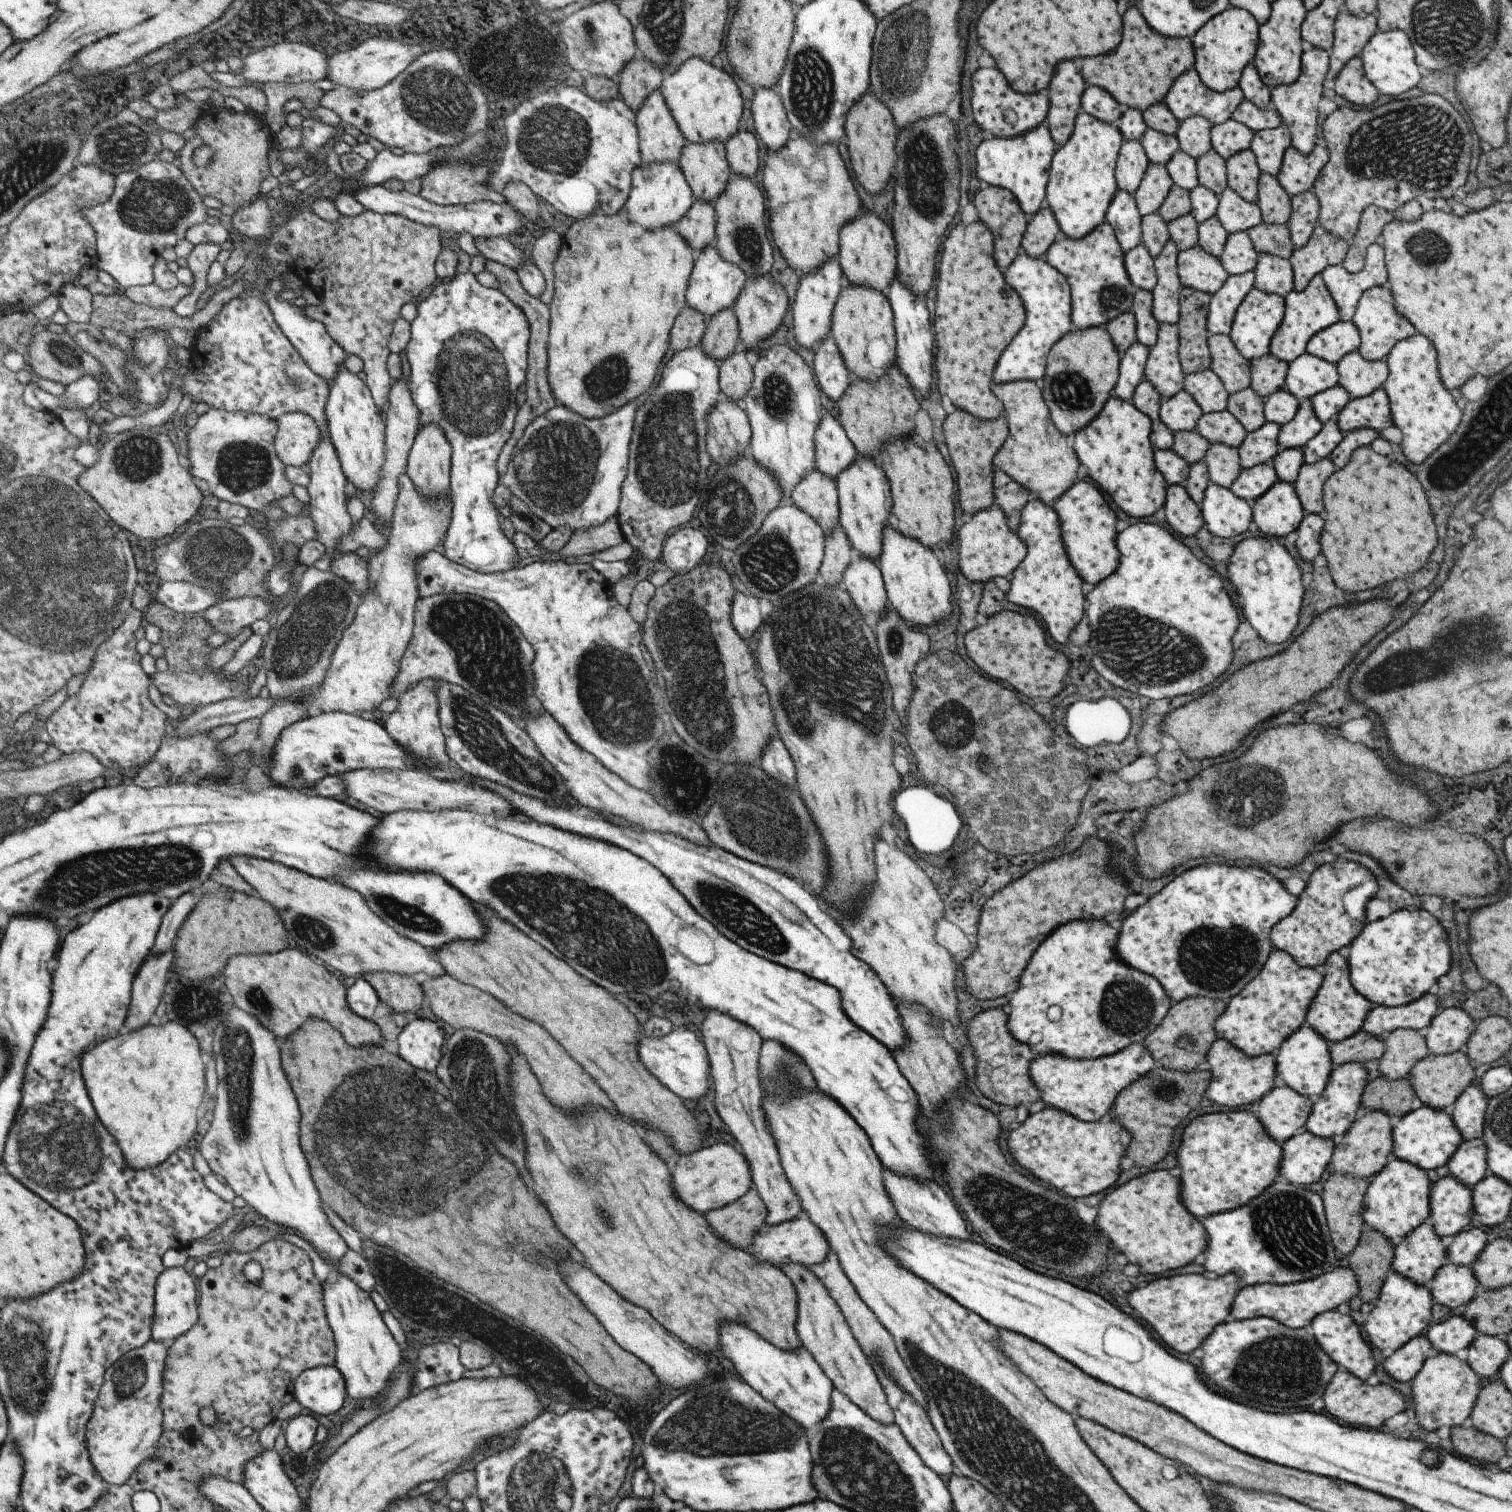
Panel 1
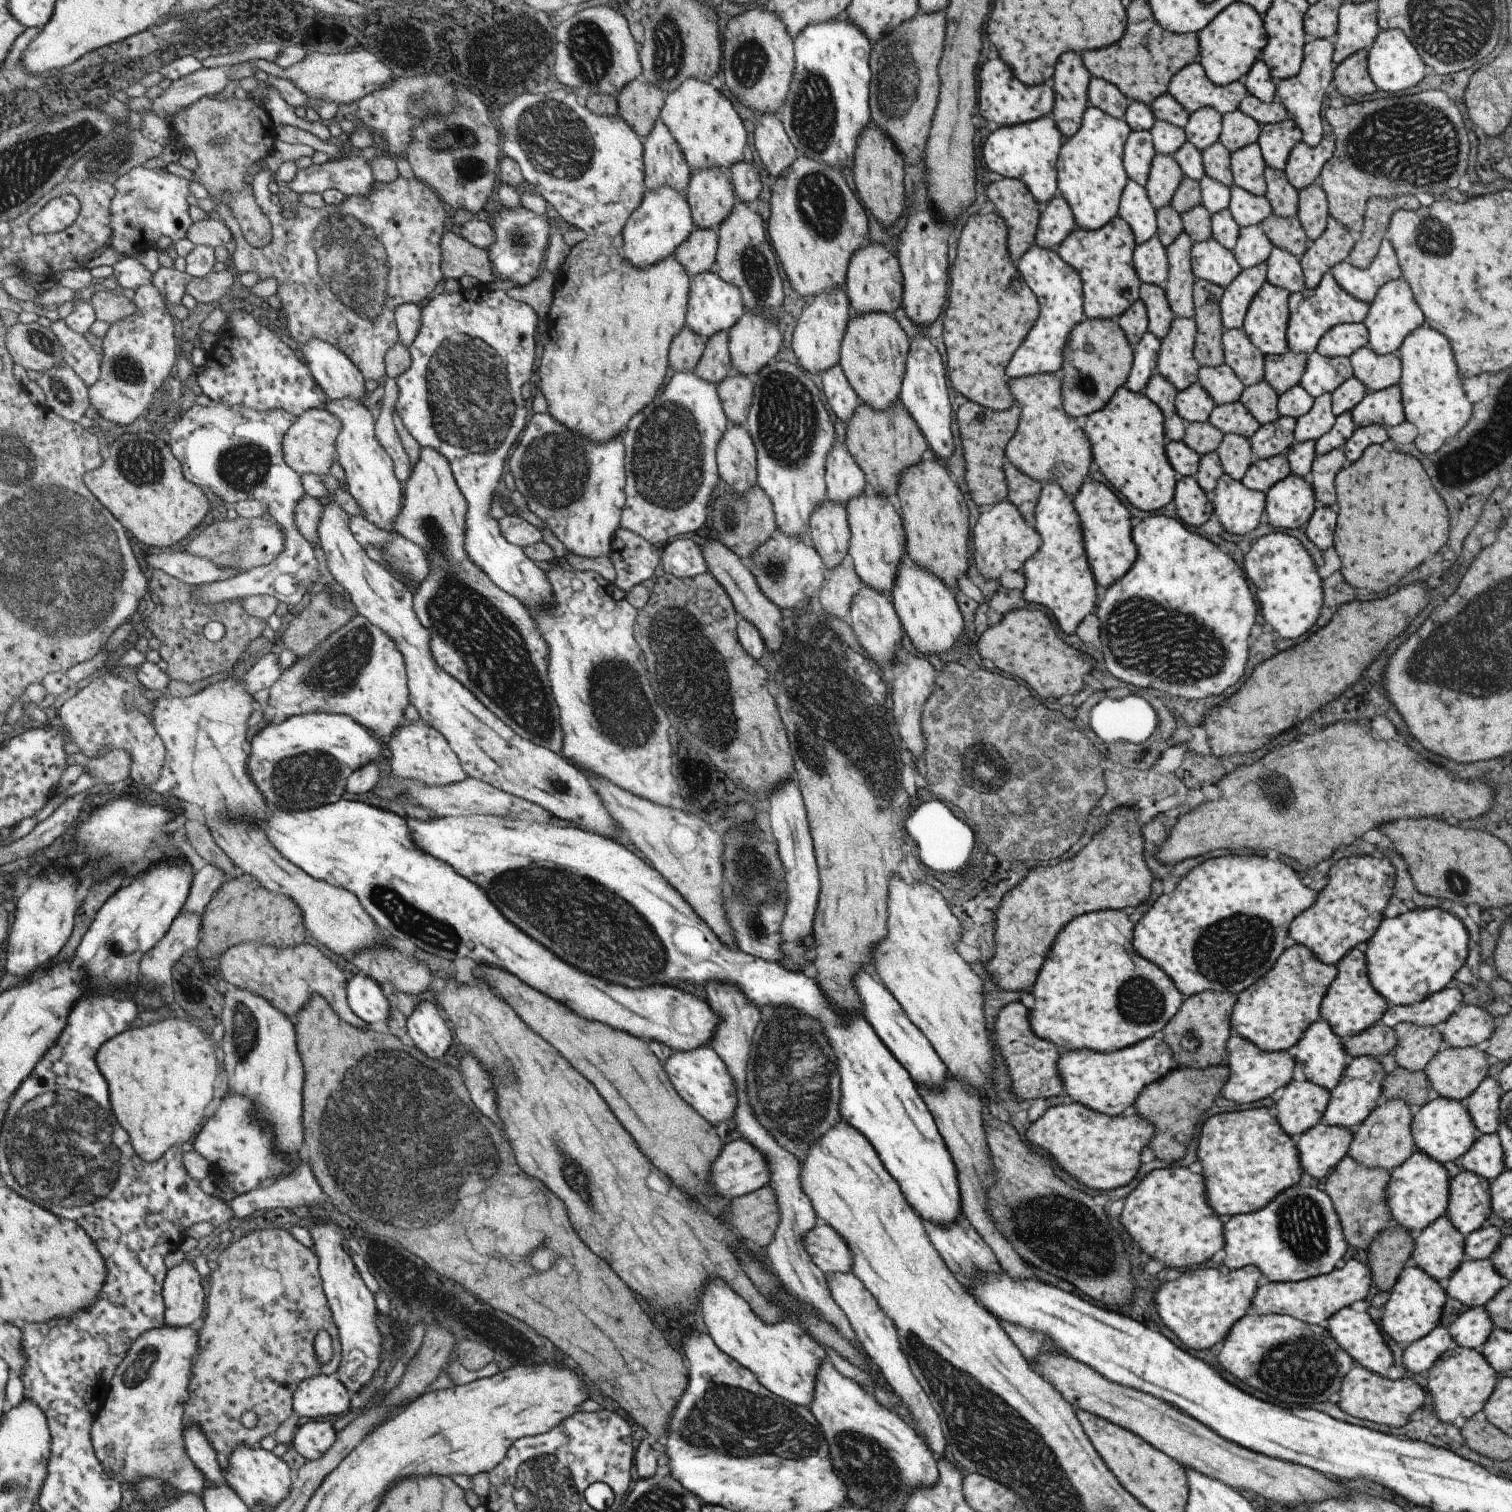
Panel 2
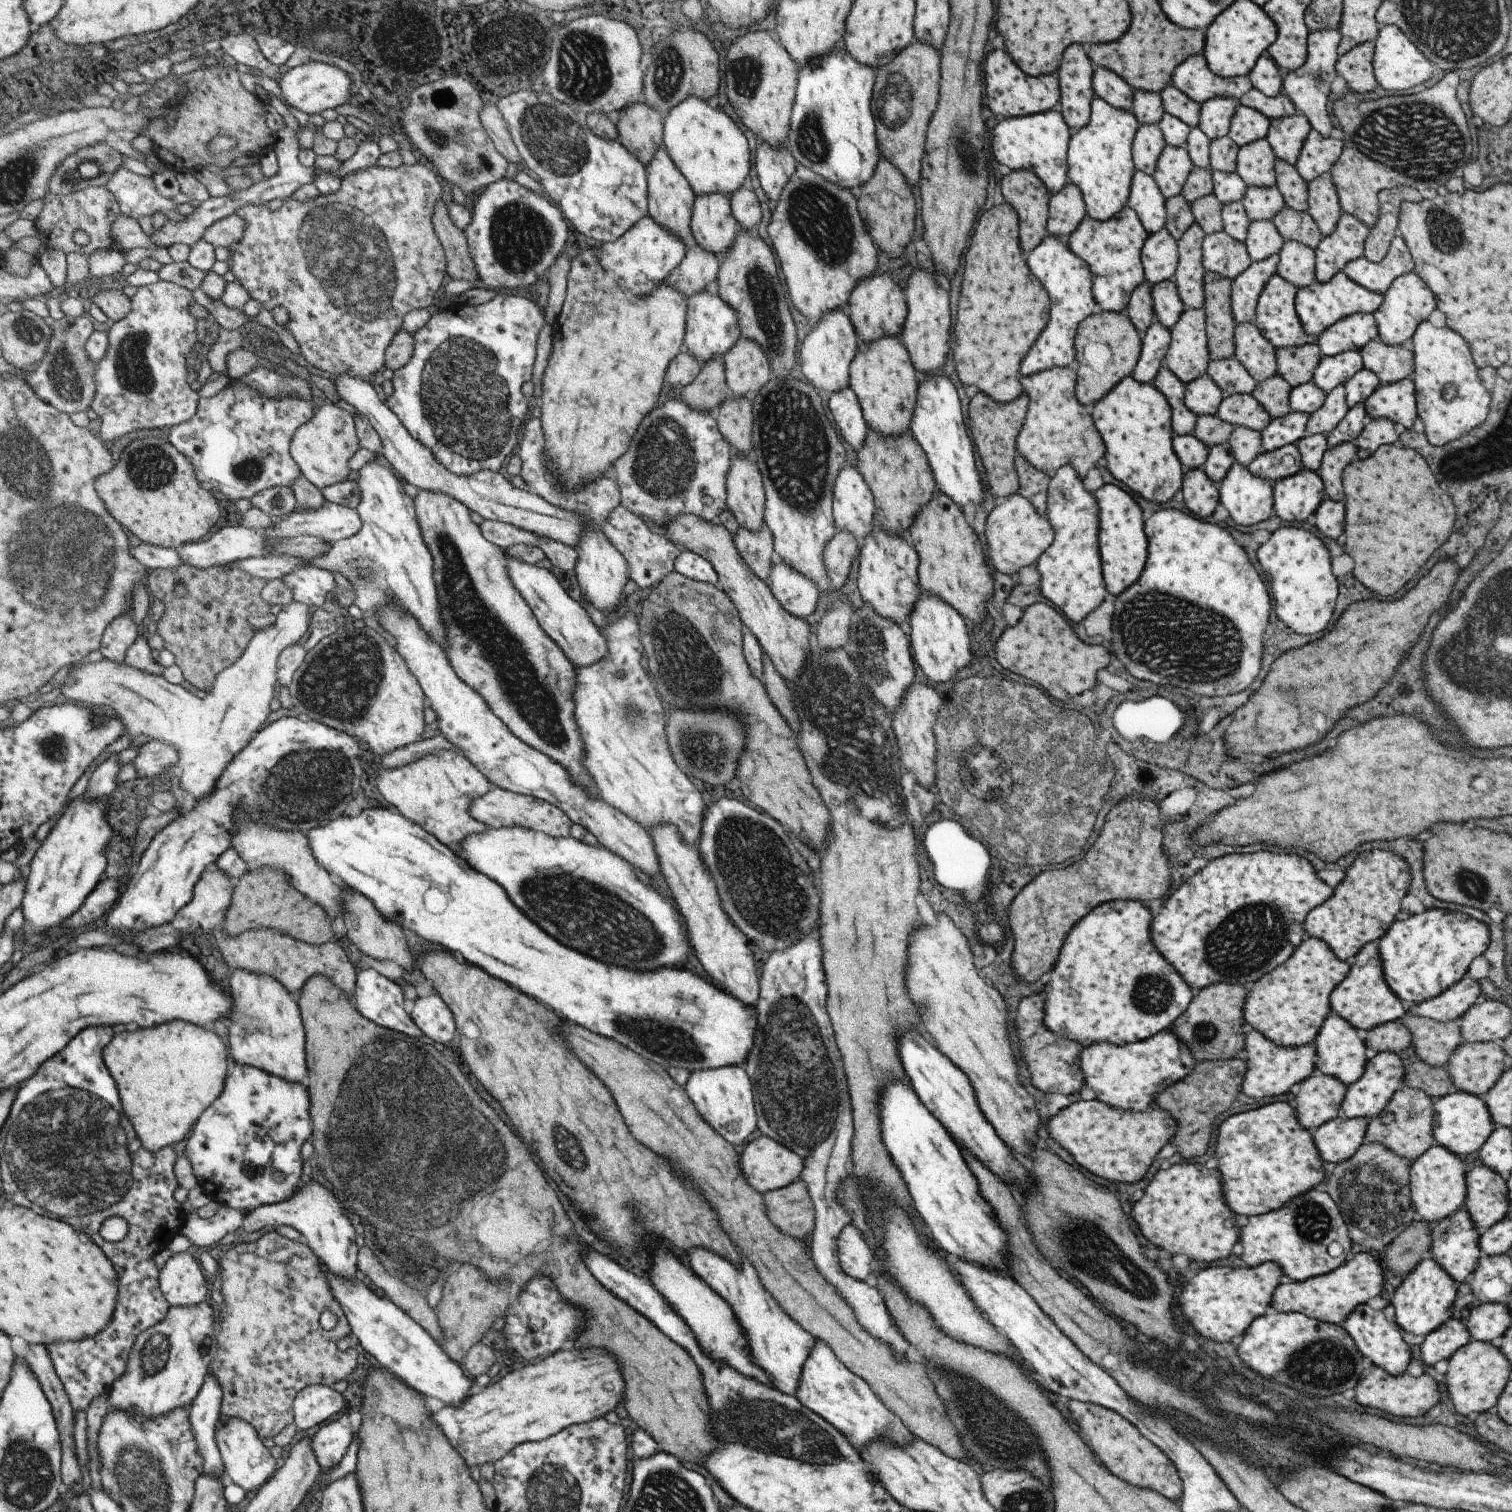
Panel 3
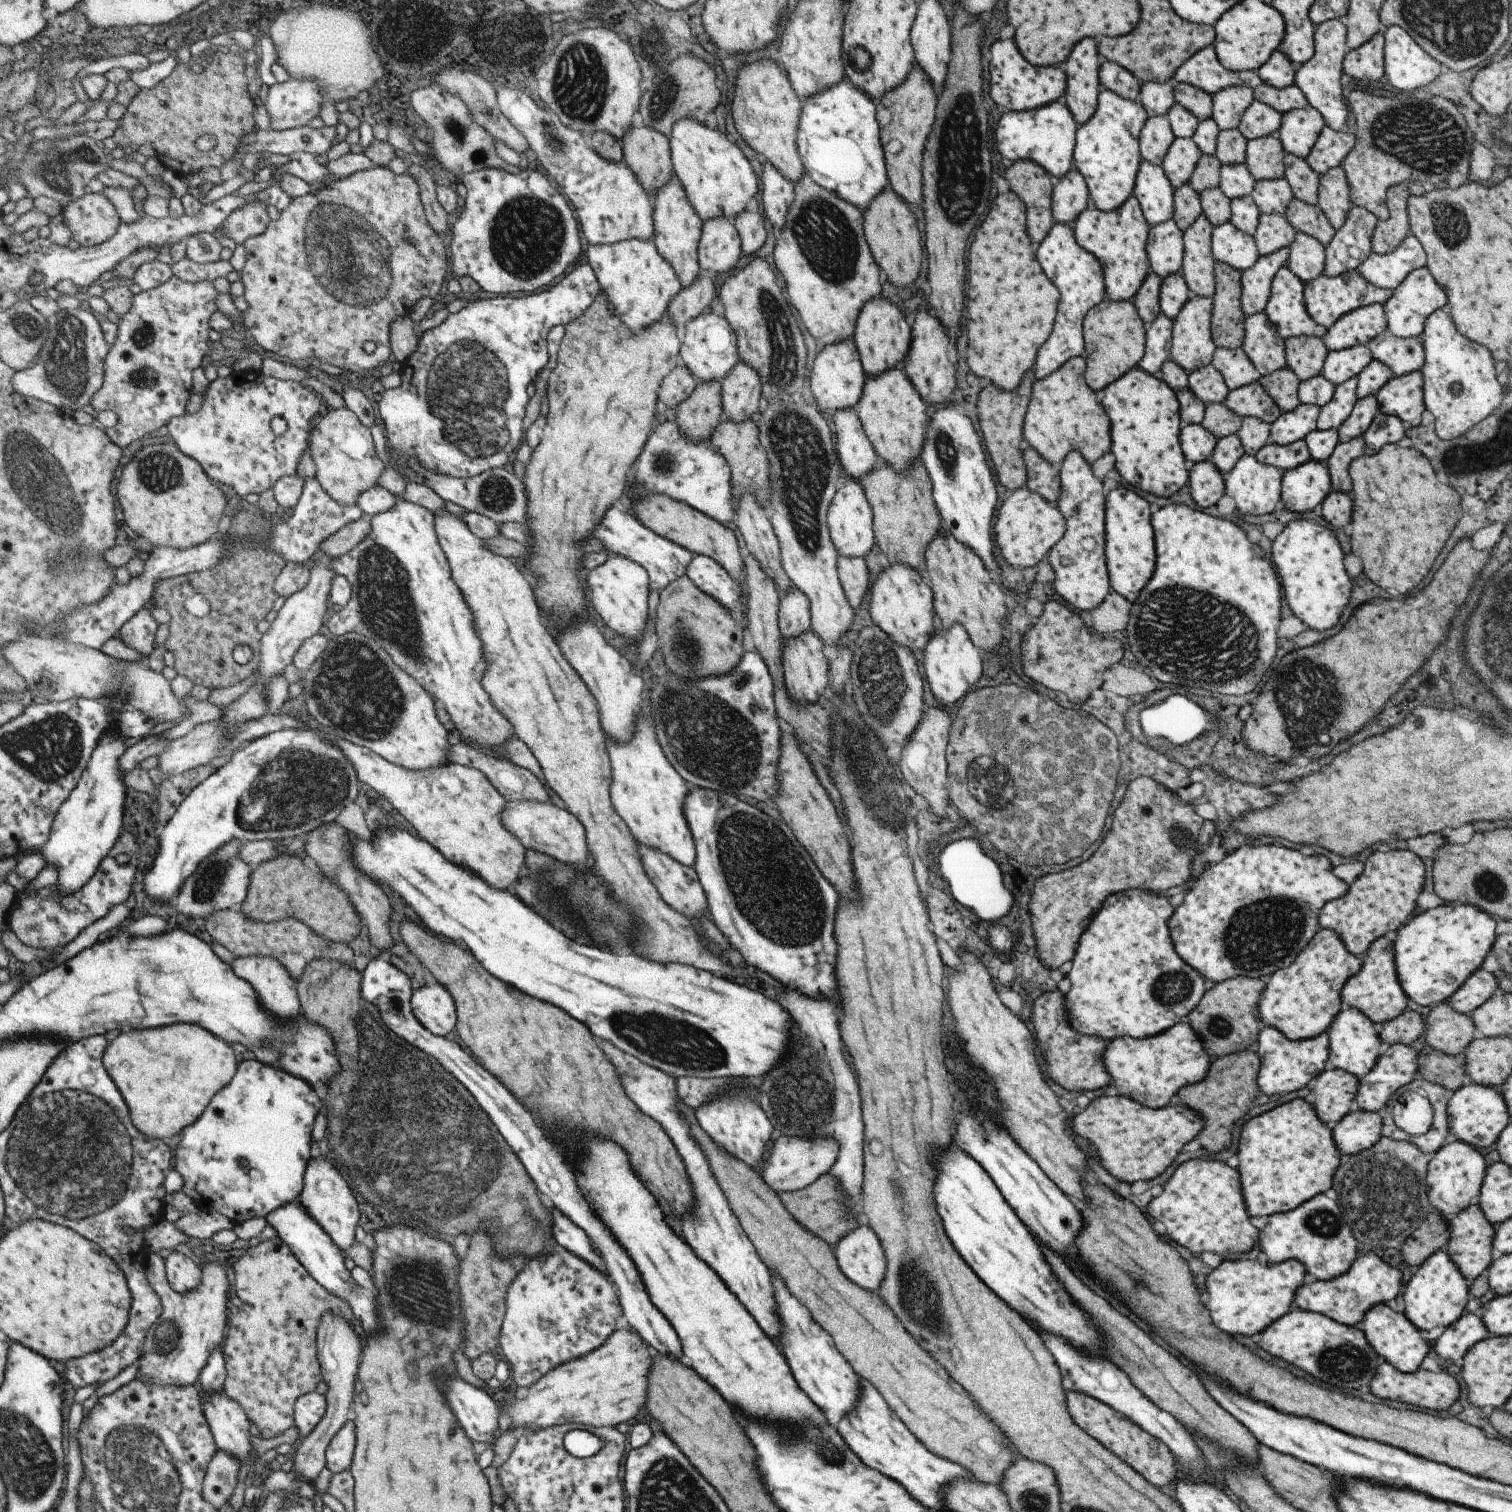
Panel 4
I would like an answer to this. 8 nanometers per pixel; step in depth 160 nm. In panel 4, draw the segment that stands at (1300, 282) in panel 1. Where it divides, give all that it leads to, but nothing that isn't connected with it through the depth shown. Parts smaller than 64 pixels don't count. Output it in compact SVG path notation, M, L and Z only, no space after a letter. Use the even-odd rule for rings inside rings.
M1352 205L1343 224L1324 246L1322 273L1334 277L1356 269L1371 252L1371 236L1378 222L1372 212Z

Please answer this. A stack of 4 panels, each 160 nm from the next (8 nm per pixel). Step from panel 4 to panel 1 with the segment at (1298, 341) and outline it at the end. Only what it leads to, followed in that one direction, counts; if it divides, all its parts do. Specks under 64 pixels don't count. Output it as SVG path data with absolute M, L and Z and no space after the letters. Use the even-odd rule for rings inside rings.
M1273 355L1250 359L1250 386L1261 398L1265 399L1276 390L1283 388L1288 363Z

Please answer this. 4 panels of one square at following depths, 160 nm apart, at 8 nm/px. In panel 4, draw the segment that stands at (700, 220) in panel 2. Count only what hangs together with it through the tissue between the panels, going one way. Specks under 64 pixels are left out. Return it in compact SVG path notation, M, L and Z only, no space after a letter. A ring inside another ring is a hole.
M715 218L702 221L701 231L697 250L700 268L723 274L741 266L740 238L729 220Z

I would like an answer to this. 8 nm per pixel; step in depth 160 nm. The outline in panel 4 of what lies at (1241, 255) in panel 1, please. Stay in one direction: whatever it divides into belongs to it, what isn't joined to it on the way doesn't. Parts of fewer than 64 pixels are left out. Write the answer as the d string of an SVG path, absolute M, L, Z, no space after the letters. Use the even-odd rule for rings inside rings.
M1259 214L1253 240L1259 256L1265 256L1283 247L1294 239L1294 228L1282 214Z

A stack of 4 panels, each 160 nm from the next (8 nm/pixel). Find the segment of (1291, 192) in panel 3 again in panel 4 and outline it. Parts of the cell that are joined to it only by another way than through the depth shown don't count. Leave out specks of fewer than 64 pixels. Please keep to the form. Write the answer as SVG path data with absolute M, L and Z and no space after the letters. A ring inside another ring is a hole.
M1291 153L1284 154L1283 164L1283 177L1289 183L1293 198L1315 205L1319 175L1311 170L1304 158Z

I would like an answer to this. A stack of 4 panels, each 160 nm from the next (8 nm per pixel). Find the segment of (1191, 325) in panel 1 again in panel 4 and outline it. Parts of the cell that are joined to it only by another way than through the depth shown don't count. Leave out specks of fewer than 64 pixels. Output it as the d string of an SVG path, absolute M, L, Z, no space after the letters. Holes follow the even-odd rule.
M1215 261L1213 274L1215 290L1210 314L1211 338L1216 347L1234 349L1242 345L1244 337L1240 272L1228 264Z

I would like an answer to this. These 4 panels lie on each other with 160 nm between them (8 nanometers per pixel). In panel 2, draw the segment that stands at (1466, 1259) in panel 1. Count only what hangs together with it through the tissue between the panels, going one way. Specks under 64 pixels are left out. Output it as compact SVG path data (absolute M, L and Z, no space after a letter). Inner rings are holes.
M1490 1224L1486 1228L1479 1227L1464 1236L1464 1256L1473 1260L1490 1259L1501 1241L1499 1228Z

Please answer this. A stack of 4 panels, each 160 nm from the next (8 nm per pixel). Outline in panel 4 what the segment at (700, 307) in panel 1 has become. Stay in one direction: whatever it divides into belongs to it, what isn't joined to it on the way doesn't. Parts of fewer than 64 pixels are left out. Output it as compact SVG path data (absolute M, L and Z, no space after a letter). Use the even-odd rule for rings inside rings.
M707 311L683 325L683 330L683 344L679 351L681 364L686 365L692 376L701 383L717 381L721 384L739 360L736 336L729 323Z

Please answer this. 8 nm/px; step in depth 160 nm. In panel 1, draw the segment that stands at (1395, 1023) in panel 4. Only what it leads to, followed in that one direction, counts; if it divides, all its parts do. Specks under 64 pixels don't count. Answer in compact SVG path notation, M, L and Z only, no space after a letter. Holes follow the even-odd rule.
M1359 1029L1354 1035L1330 1044L1328 1049L1333 1064L1377 1060L1384 1051L1384 1036L1376 1037Z

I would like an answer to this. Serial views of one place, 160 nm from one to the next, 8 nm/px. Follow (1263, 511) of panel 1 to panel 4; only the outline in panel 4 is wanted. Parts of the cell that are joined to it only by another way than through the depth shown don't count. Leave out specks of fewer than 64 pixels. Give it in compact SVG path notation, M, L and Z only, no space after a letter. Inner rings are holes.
M1309 459L1286 470L1280 480L1280 500L1285 510L1313 510L1331 490L1330 476L1324 462Z

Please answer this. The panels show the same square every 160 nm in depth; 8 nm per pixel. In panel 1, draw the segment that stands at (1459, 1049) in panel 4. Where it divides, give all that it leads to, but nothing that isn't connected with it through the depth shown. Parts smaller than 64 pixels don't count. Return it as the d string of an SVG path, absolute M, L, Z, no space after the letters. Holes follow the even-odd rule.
M1395 1029L1384 1035L1384 1051L1379 1058L1378 1071L1387 1080L1409 1077L1413 1065L1429 1054L1422 1031Z

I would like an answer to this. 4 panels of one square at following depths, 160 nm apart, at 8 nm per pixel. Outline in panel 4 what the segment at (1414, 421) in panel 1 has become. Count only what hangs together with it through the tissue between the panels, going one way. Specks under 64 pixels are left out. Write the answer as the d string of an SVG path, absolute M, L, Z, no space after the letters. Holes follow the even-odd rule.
M1446 308L1431 312L1419 335L1424 350L1424 363L1420 368L1422 399L1424 407L1433 415L1435 434L1443 440L1461 436L1501 404L1504 388L1496 377L1495 362L1485 346L1457 332ZM1451 384L1461 385L1457 394L1451 391Z

